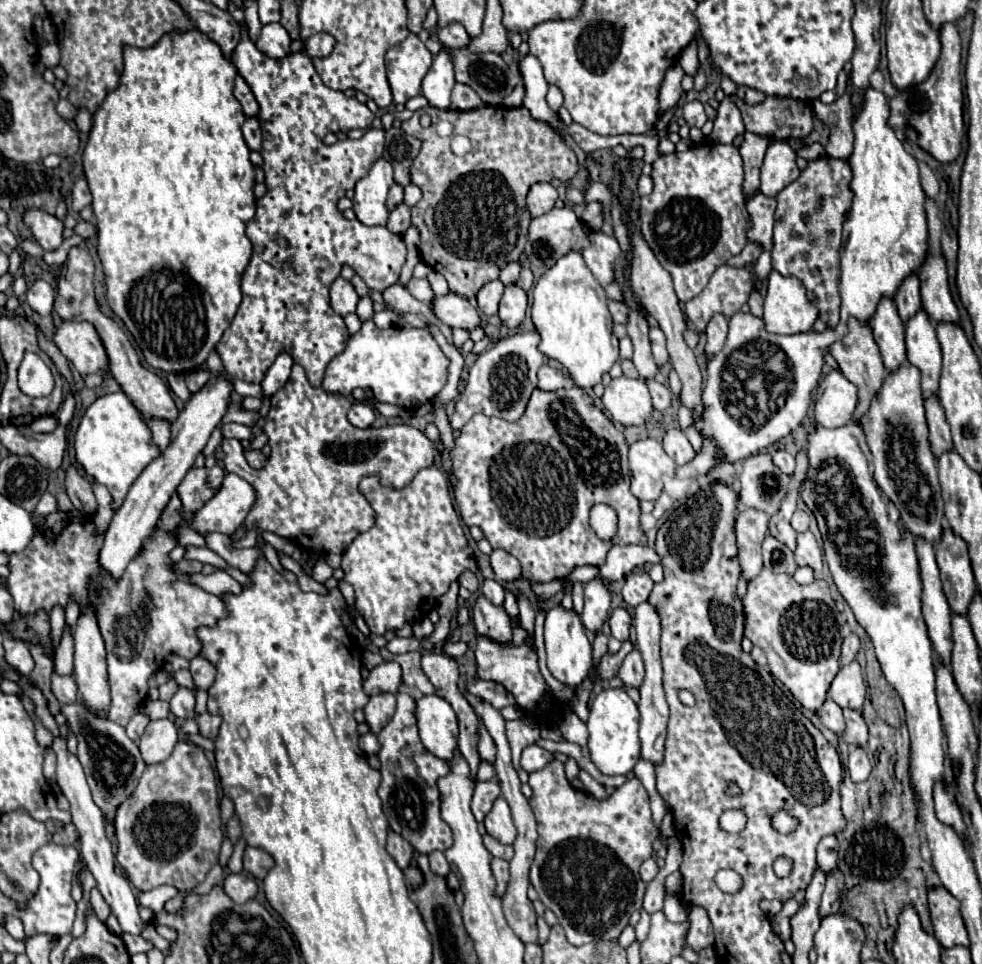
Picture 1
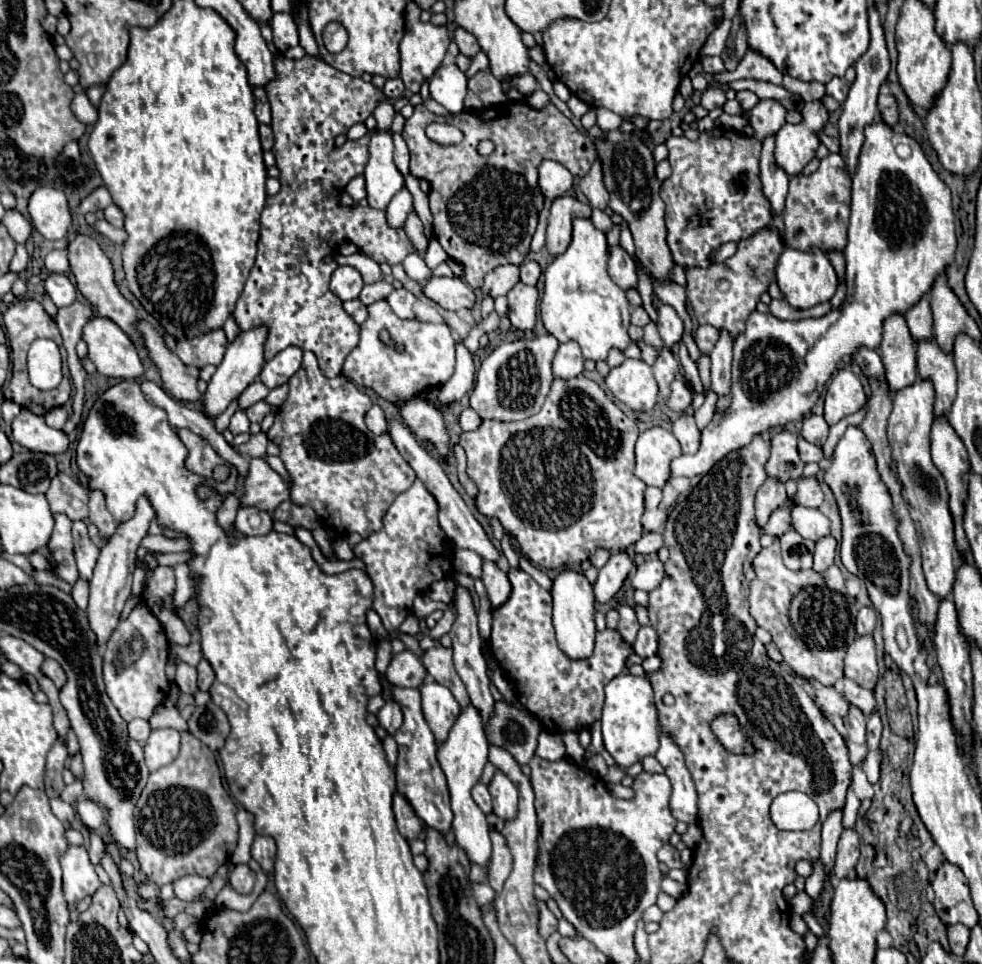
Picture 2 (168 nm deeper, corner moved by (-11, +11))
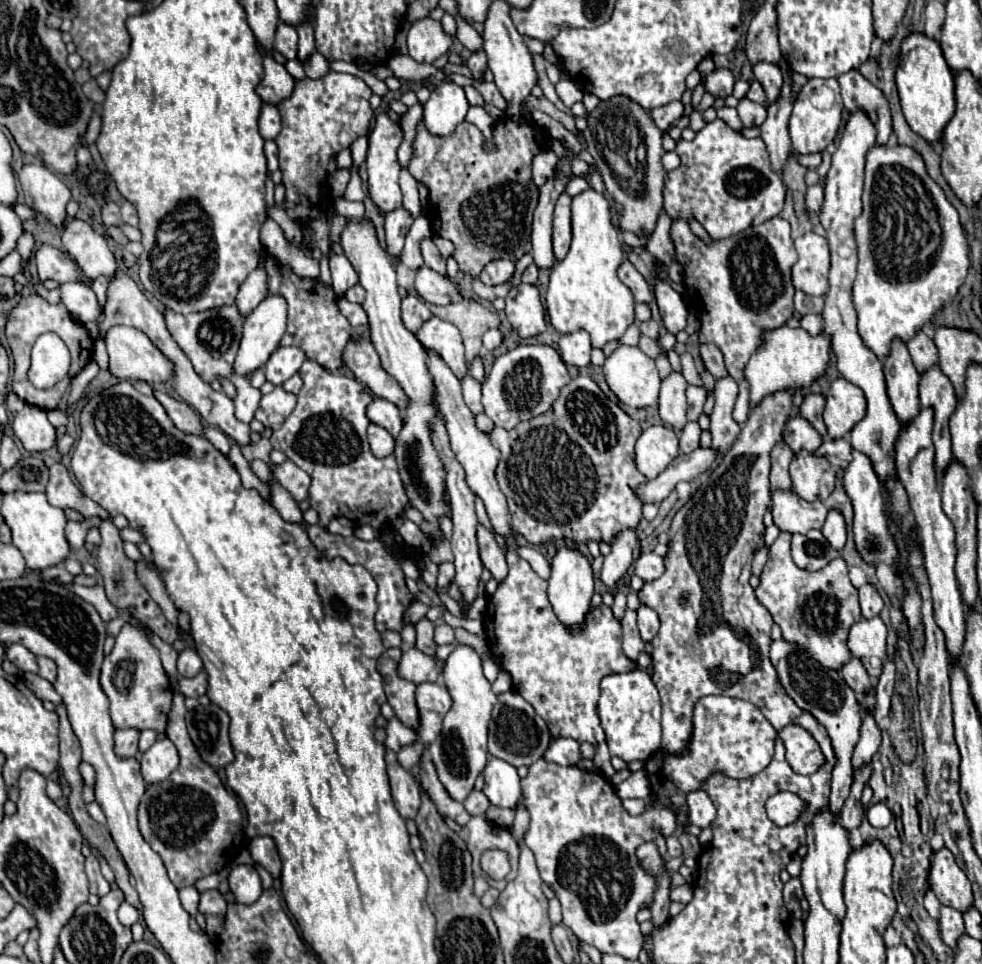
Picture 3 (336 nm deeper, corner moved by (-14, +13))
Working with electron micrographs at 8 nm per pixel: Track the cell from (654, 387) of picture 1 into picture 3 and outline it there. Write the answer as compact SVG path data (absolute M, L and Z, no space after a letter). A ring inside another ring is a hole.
M688 386L686 398L688 398L688 420L698 420L698 416L702 414L702 406L706 402L706 390L698 386Z

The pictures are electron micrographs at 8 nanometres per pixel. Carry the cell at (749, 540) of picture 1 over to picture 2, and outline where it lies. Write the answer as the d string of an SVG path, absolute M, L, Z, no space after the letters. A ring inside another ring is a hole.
M767 476L767 480L763 482L763 486L759 488L757 498L755 498L755 514L757 514L757 522L761 528L769 520L771 512L777 510L785 500L787 500L785 484L781 480Z

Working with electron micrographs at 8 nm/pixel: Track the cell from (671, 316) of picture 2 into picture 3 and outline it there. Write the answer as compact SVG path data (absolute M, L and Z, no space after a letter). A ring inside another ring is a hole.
M656 280L654 294L658 300L660 316L662 316L666 330L670 334L678 334L680 330L684 330L686 328L686 306L684 306L680 294L676 294L674 288L670 288L668 284L664 284L660 280Z

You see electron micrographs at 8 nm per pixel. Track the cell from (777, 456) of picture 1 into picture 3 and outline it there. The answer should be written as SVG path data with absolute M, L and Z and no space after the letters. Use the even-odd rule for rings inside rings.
M826 438L822 442L822 446L814 452L816 456L824 456L832 466L838 466L838 468L846 468L852 454L850 454L852 446L850 446L850 440L848 438Z

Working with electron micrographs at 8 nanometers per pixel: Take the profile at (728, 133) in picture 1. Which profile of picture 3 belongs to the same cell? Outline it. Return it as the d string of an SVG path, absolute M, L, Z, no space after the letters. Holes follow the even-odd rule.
M752 82L752 84L750 84L750 90L748 90L746 98L748 98L748 100L752 100L752 102L758 102L758 104L764 104L766 94L764 94L764 90L762 90L760 82Z

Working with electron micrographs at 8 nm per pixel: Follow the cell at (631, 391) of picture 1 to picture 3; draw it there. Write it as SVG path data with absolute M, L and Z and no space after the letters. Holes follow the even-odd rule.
M618 346L612 356L606 358L604 364L604 376L610 386L610 390L618 396L618 400L626 406L634 408L646 408L656 404L658 400L658 390L660 390L660 376L656 370L656 364L650 356L646 356L640 348L632 346Z

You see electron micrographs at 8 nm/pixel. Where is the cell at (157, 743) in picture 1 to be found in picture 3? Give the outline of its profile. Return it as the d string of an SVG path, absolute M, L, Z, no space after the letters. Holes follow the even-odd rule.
M170 738L156 740L142 754L142 776L148 784L166 780L178 768L178 750Z

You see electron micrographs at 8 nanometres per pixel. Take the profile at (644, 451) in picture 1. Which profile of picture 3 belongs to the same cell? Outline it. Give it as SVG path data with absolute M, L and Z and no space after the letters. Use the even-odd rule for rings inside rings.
M650 426L636 442L636 466L648 480L666 470L678 454L678 436L666 426Z

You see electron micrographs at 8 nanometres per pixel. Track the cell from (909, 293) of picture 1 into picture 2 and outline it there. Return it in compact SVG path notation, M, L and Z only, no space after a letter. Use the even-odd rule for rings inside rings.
M923 298L921 302L917 302L907 314L905 314L911 338L915 344L919 344L921 340L927 340L933 336L933 318L931 318L931 308L927 298Z

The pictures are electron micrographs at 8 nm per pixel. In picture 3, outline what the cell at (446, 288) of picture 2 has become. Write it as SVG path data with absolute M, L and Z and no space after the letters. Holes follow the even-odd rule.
M422 266L416 272L416 282L414 282L416 292L430 304L452 304L456 296L460 296L460 288L454 280L430 270L428 266Z

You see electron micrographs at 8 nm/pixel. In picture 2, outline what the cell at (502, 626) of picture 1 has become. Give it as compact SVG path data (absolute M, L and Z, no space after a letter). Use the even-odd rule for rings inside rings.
M483 560L481 580L487 588L487 594L489 594L489 600L491 600L493 608L499 608L511 594L511 584L507 580L507 574L497 564L491 564L489 560Z

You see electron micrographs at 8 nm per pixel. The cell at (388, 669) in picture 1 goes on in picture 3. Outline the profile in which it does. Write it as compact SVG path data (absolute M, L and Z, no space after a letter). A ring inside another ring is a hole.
M410 648L402 654L402 660L398 662L398 676L414 684L436 682L436 662L430 656L422 654L418 648Z

